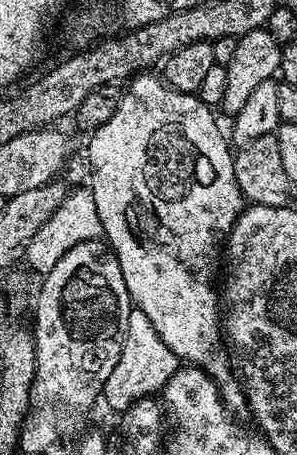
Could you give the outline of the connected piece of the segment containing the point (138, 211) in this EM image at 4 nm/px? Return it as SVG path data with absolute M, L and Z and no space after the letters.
M137 74L131 77L128 89L124 96L119 97L114 114L110 122L106 122L103 128L97 128L91 133L92 141L88 144L88 160L92 163L92 181L90 187L94 194L94 206L98 206L98 218L104 227L103 239L106 241L112 253L118 258L118 266L122 266L122 278L126 278L126 290L128 297L131 298L133 305L142 313L146 314L154 330L158 332L159 338L179 357L181 361L189 365L202 368L217 383L220 389L220 397L228 411L239 414L245 411L246 397L241 381L234 375L233 365L230 363L230 356L227 351L216 352L216 343L222 340L222 312L218 307L218 292L212 289L212 275L217 275L216 259L222 256L222 241L236 225L236 219L246 207L243 194L240 193L239 186L236 185L236 174L234 172L234 152L230 147L229 141L220 133L220 128L216 125L216 116L211 107L202 103L199 95L191 92L177 92L175 88L164 83L163 79L156 74Z

